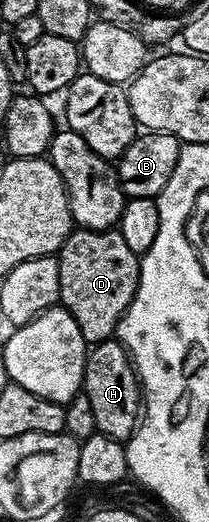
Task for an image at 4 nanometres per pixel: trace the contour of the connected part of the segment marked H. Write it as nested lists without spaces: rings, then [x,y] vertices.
[[[113,337],[105,341],[105,343],[95,344],[89,350],[84,362],[84,386],[82,393],[86,397],[90,397],[90,405],[94,408],[96,430],[99,434],[108,435],[111,439],[121,441],[127,441],[132,438],[138,426],[138,420],[142,415],[142,392],[140,390],[138,372],[133,360],[129,358],[129,351],[120,344],[119,339]]]

